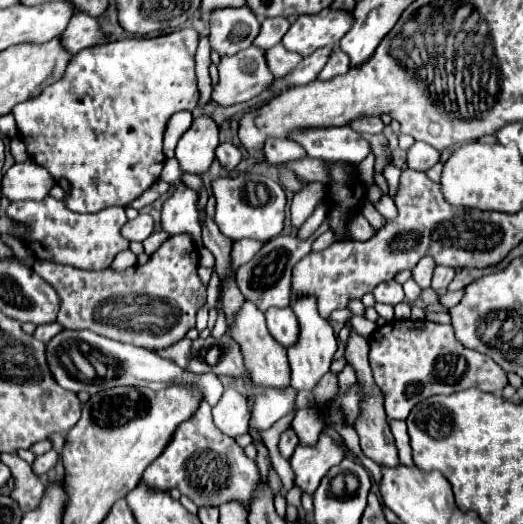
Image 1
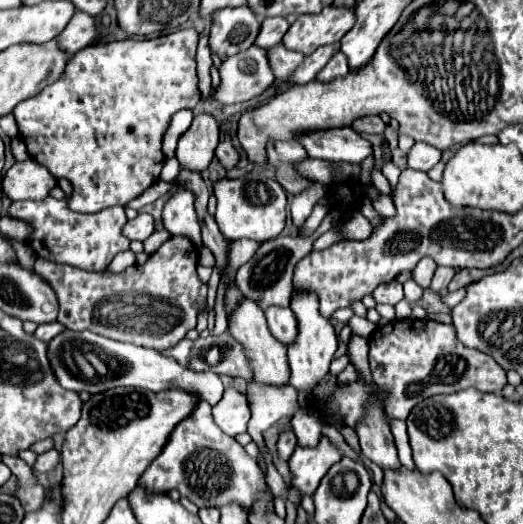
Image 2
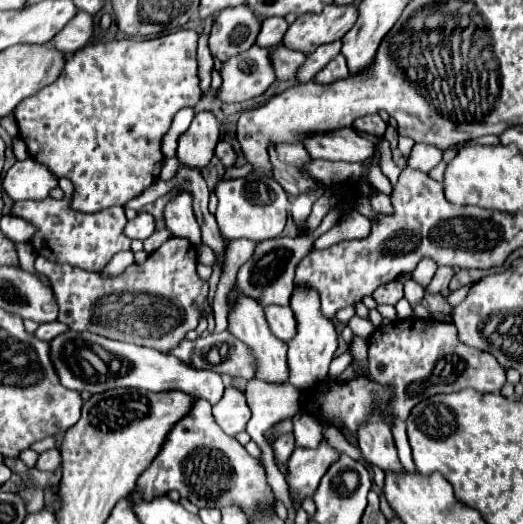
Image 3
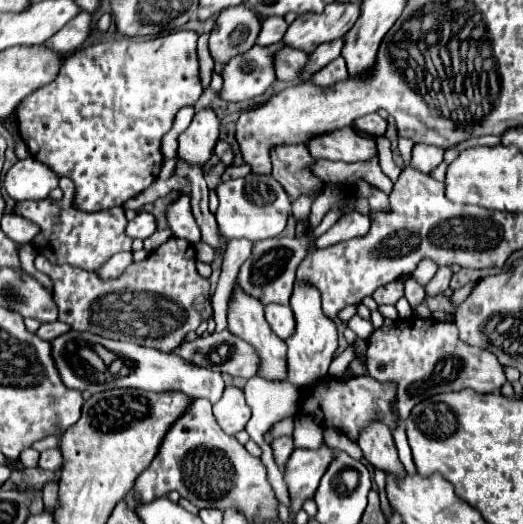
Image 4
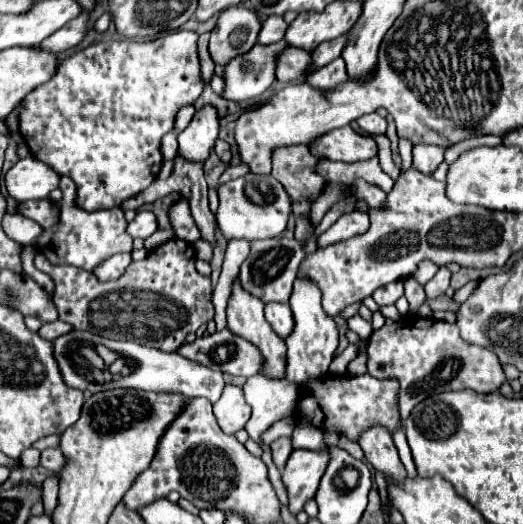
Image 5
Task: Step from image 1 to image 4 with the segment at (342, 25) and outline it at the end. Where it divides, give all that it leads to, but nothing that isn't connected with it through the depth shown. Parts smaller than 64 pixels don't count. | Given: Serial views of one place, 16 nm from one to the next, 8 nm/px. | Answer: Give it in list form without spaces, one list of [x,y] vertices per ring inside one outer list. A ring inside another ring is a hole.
[[[332,2],[320,14],[314,12],[300,14],[286,30],[284,44],[288,48],[312,54],[316,46],[342,38],[358,20],[358,14],[360,14],[358,2],[350,4]]]

